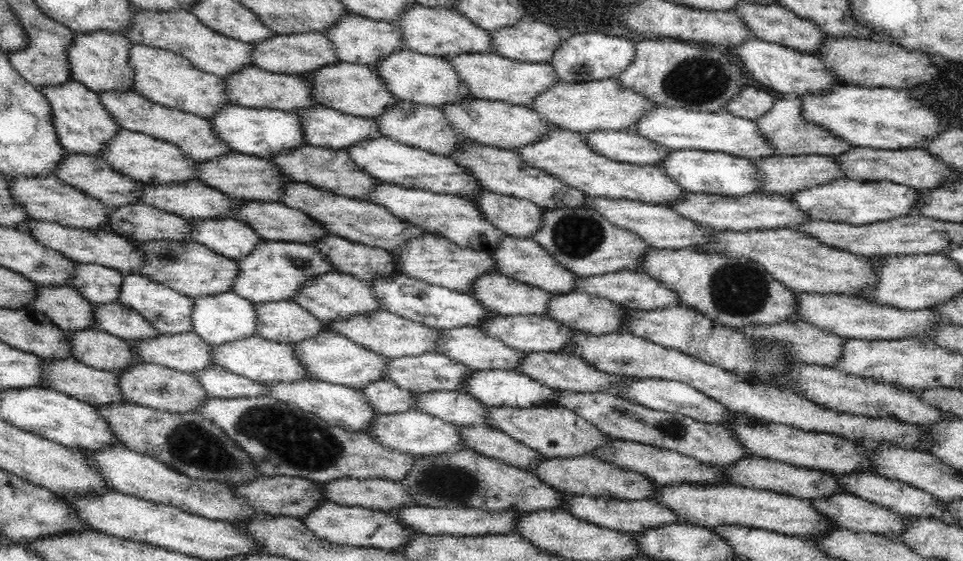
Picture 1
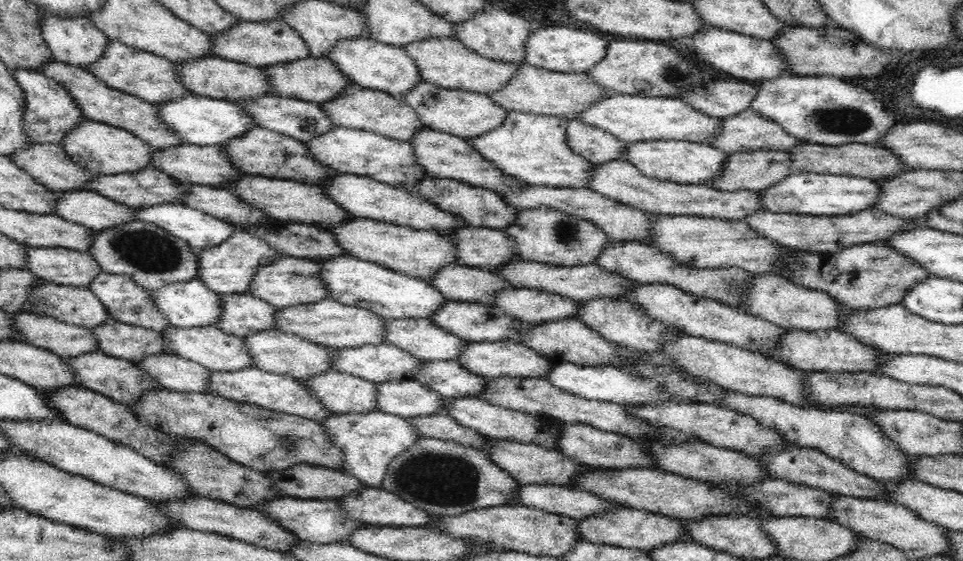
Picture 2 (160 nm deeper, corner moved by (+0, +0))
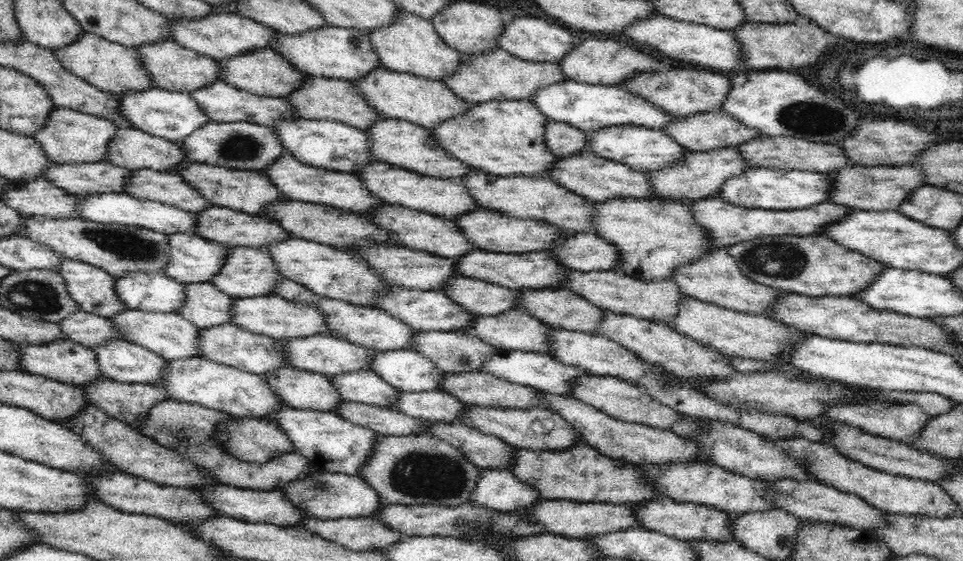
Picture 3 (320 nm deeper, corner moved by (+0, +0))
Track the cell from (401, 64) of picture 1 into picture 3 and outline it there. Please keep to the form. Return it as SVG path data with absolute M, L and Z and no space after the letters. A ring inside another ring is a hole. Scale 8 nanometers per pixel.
M326 25L306 30L300 34L284 34L274 32L272 51L278 53L291 66L295 66L300 72L317 77L331 79L356 80L379 66L377 54L372 51L372 43L368 39L368 32L355 28L331 27Z

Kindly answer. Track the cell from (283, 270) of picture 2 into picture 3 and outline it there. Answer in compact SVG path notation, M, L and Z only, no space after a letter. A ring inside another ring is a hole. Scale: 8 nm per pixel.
M249 246L232 247L229 250L229 255L223 262L223 267L220 272L211 280L220 292L224 292L232 297L249 297L270 295L271 288L275 287L280 279L286 279L285 276L277 273L273 258L266 250L257 249Z

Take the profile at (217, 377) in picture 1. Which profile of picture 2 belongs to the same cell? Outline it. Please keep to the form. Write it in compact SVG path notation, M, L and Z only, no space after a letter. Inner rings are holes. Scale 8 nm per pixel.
M170 353L147 356L134 363L170 391L204 393L210 388L210 370Z

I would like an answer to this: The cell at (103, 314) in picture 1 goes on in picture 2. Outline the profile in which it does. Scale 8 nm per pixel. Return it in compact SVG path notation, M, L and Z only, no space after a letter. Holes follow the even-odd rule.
M39 279L37 285L31 288L25 300L25 310L30 314L52 316L56 320L88 327L89 329L106 322L108 319L112 319L109 318L108 311L102 301L90 289L60 285L44 279Z

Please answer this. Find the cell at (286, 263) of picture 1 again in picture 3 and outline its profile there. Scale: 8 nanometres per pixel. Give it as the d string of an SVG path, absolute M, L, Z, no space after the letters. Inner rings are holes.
M174 233L166 235L166 238L169 259L161 274L182 283L211 283L232 248L210 242L196 233Z

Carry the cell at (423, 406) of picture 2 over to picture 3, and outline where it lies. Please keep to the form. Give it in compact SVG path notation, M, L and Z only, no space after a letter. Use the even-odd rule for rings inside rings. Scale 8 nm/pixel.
M372 370L360 372L338 373L331 377L334 389L340 392L342 399L347 402L360 402L380 408L389 408L404 391L396 389L380 379Z

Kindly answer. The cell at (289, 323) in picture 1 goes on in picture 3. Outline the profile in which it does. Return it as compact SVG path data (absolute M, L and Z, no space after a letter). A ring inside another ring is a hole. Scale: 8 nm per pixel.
M185 283L185 301L177 312L200 329L234 322L236 297L220 292L212 283Z

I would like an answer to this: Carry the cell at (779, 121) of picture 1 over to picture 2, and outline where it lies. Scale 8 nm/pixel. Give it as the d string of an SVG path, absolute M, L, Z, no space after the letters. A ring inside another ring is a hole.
M750 109L739 112L737 115L726 117L723 119L721 126L723 126L721 133L716 135L709 145L724 152L786 151L794 145L808 143L805 140L786 134L779 124Z

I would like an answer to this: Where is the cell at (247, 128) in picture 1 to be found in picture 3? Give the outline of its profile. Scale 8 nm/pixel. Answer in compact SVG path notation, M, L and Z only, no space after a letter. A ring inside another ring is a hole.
M152 87L146 90L122 93L117 96L117 101L119 114L125 120L129 120L136 129L174 142L182 142L187 136L190 136L191 132L194 132L194 129L212 121L186 92L172 92Z

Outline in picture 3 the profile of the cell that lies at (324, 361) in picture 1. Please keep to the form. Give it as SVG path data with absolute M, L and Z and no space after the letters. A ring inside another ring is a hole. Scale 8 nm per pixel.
M235 322L200 329L197 344L199 344L203 359L225 364L244 372L261 375L262 373L272 372L276 368L284 368L284 365L287 365L281 342L277 342L277 339L271 336L254 334L249 330L244 330Z

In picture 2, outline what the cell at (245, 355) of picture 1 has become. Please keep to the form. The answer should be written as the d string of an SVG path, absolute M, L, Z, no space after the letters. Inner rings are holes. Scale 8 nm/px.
M168 325L161 330L161 335L167 340L167 348L172 355L182 357L201 364L202 367L216 372L238 372L253 366L253 358L245 348L245 342L234 334L226 334L215 326L180 328Z

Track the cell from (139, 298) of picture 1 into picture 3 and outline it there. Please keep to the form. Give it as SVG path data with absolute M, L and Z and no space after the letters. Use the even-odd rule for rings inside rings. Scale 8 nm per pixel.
M65 258L57 266L57 273L64 279L68 294L79 304L82 311L108 318L127 309L125 302L115 294L115 279L109 272L90 263Z

